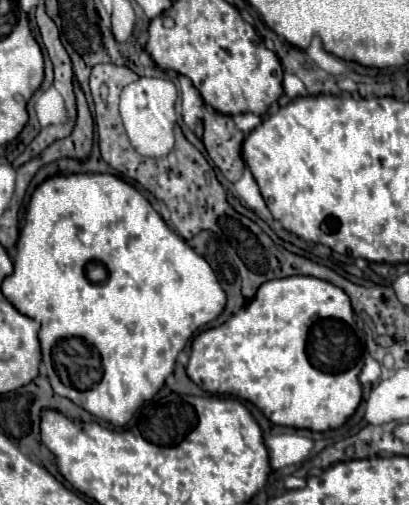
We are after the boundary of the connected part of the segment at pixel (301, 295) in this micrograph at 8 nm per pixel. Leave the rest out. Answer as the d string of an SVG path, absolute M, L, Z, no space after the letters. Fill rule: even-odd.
M313 276L271 280L261 284L257 298L225 324L209 328L193 338L187 376L209 394L229 394L255 404L273 424L313 432L339 428L361 402L361 384L357 374L363 368L365 348L357 338L355 328L349 296L335 284Z

